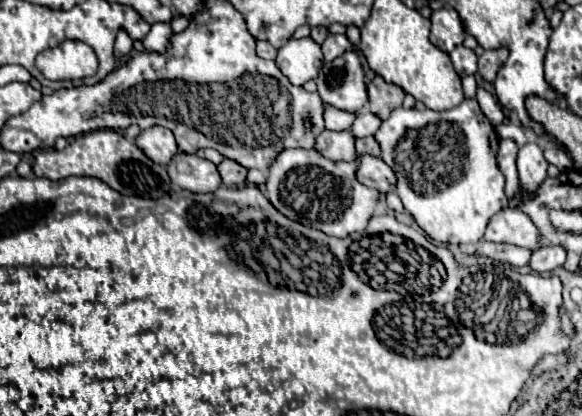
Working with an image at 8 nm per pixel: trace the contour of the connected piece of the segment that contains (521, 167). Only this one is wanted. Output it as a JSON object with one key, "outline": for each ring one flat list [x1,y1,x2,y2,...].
{"outline":[[524,144,522,148,518,148,516,168,520,174,520,182,528,192,536,190,538,184,548,176,546,174,548,162,544,160,544,154,538,144]]}

